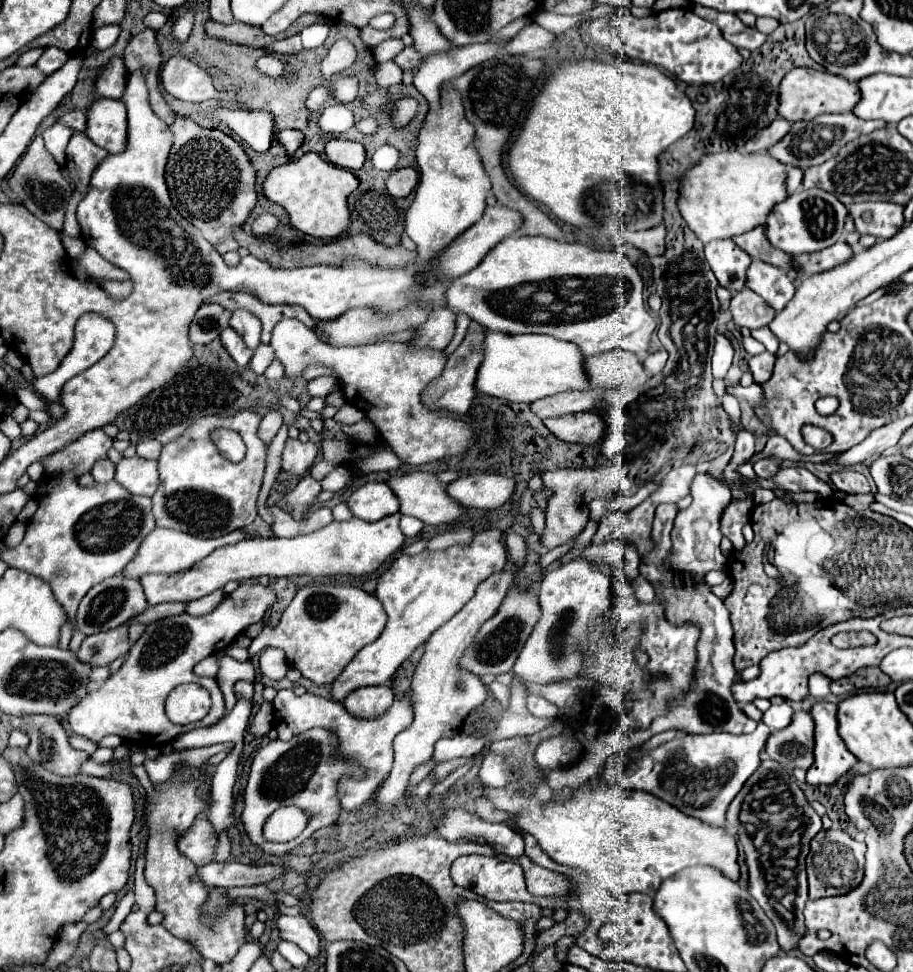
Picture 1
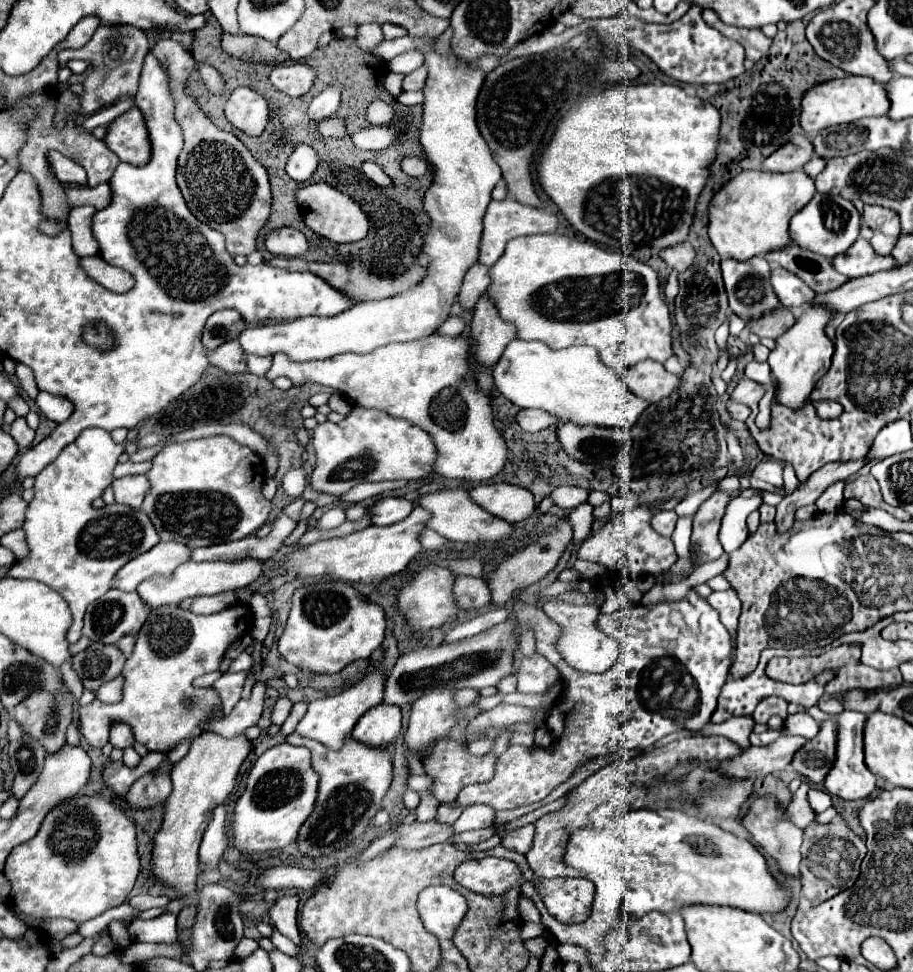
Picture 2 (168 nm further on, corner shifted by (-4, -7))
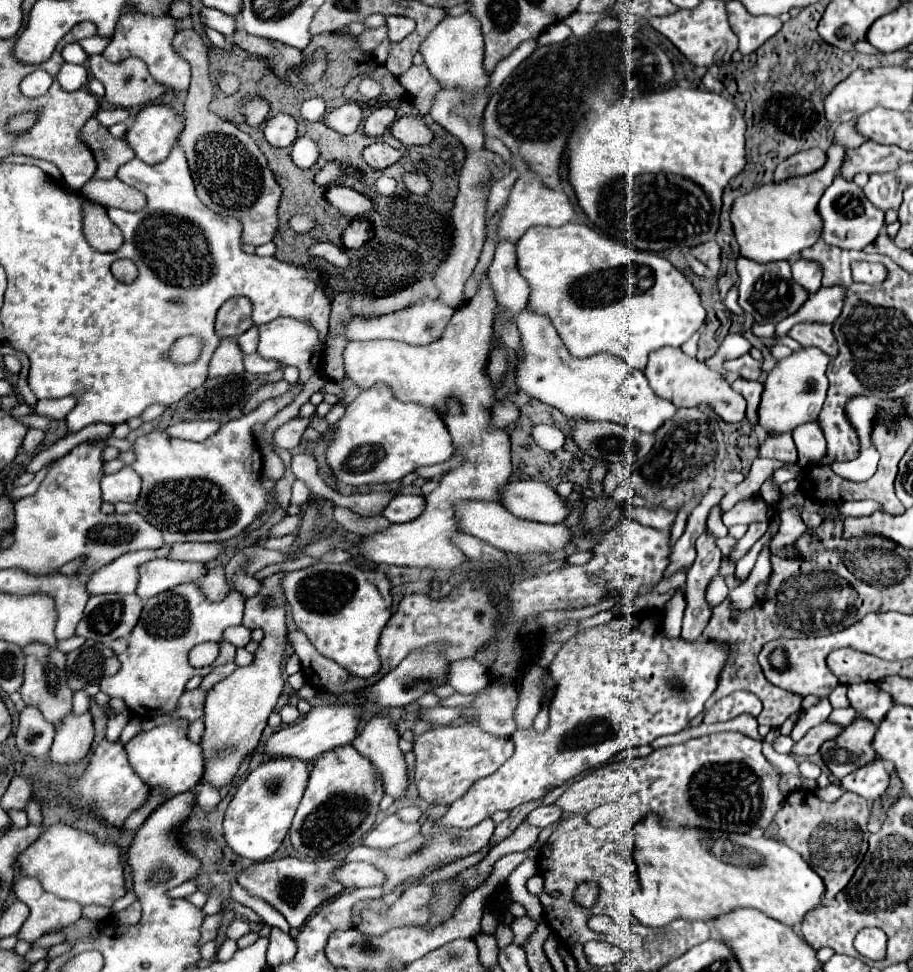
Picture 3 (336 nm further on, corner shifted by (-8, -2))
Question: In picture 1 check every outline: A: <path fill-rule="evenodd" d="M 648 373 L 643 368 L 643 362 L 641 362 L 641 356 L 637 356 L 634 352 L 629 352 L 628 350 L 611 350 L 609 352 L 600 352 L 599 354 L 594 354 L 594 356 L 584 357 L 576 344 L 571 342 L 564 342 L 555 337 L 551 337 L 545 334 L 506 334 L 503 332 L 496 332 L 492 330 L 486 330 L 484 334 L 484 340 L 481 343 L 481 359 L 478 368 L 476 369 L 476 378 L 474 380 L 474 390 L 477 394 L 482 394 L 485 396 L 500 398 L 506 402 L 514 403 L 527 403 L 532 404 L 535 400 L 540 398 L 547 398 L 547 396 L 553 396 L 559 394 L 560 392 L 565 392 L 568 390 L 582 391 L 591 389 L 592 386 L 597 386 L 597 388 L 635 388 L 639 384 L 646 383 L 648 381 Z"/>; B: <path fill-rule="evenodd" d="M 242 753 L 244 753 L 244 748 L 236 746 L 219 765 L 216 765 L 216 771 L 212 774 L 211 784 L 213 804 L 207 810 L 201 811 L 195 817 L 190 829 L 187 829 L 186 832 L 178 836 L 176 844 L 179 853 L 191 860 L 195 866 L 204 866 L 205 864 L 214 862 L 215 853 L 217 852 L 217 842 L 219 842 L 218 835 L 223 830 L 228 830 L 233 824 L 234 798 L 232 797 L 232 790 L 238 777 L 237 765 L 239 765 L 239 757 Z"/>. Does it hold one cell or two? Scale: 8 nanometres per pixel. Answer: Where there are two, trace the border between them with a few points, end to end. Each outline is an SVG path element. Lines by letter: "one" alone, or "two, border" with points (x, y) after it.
A: two, border (584, 357), (582, 359), (582, 369), (587, 380), (592, 385)
B: two, border (207, 810), (208, 819), (217, 835)

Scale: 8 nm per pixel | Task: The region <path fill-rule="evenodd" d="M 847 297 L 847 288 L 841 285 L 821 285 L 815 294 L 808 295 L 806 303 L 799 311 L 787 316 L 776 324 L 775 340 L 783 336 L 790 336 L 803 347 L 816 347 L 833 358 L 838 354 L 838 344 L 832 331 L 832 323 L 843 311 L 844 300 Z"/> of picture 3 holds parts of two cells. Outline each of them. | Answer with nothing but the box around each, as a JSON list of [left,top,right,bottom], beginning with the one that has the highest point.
[[775,285,847,341],[786,323,838,358]]

